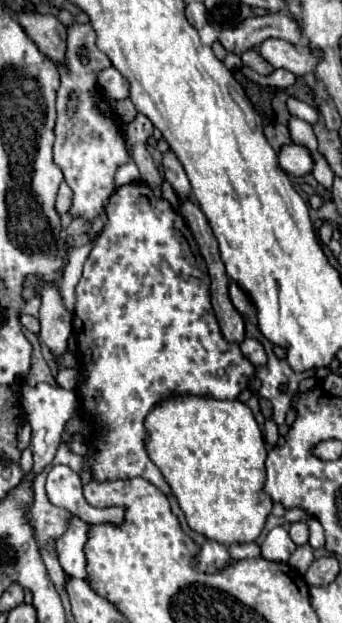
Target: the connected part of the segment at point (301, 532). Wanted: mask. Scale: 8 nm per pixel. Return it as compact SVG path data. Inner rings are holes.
M294 522L290 526L290 538L294 540L296 546L306 544L308 542L308 536L310 536L310 532L308 532L308 524L306 522Z

